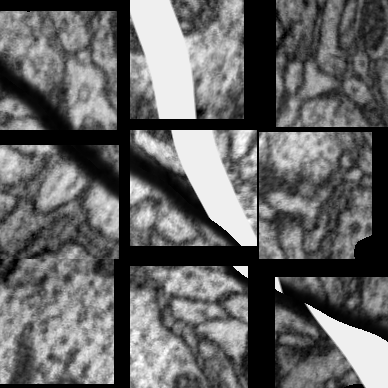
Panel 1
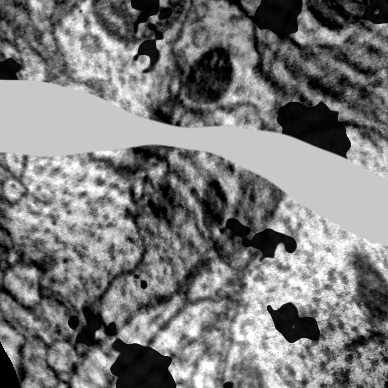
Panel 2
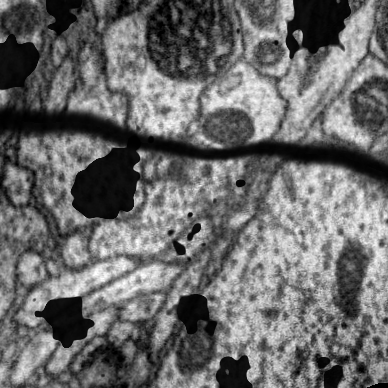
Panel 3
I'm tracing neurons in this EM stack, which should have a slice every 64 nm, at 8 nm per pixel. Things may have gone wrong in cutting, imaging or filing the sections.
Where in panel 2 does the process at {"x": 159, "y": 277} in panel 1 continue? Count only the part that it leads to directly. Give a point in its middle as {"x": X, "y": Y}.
{"x": 188, "y": 326}

